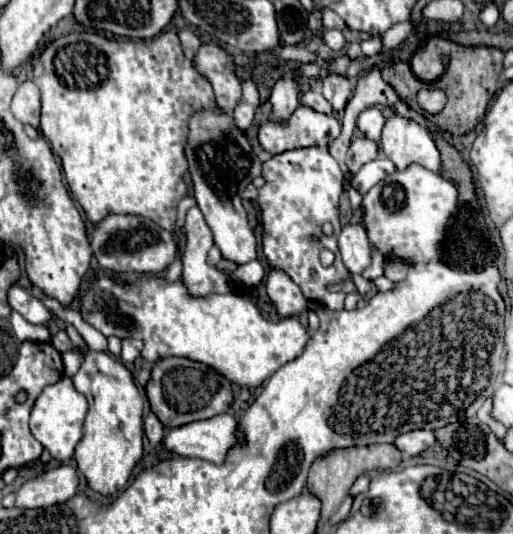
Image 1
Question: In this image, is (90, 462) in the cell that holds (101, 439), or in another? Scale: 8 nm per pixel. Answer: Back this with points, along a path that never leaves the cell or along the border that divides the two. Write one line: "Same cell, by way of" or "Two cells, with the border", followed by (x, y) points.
Same cell, by way of (92, 451)

